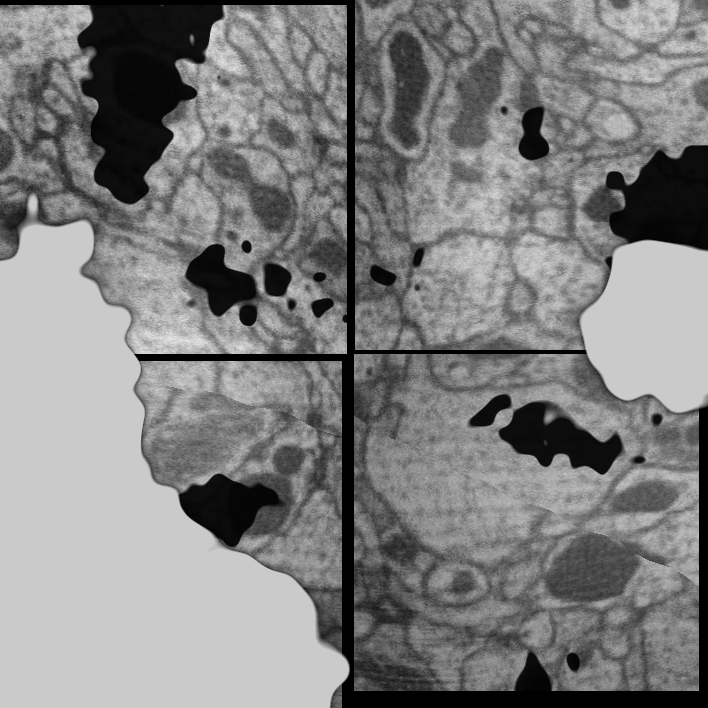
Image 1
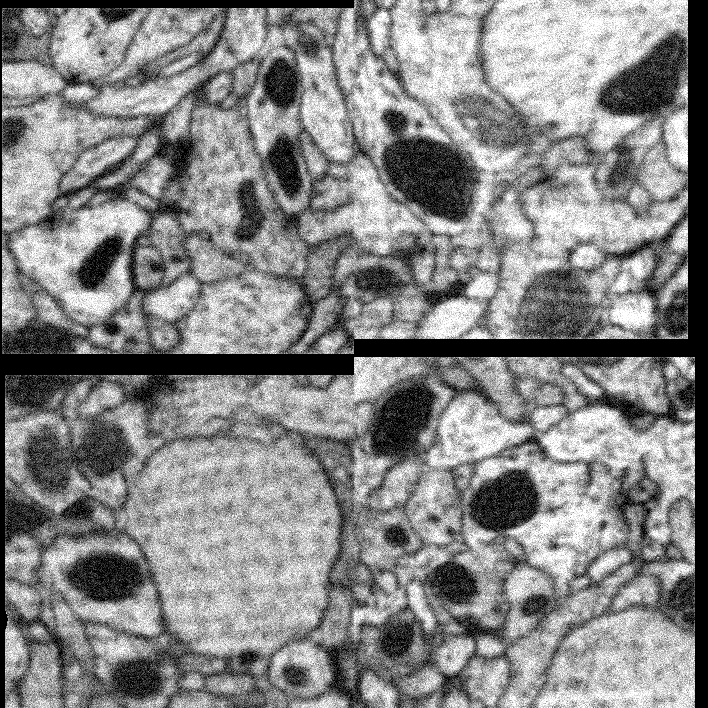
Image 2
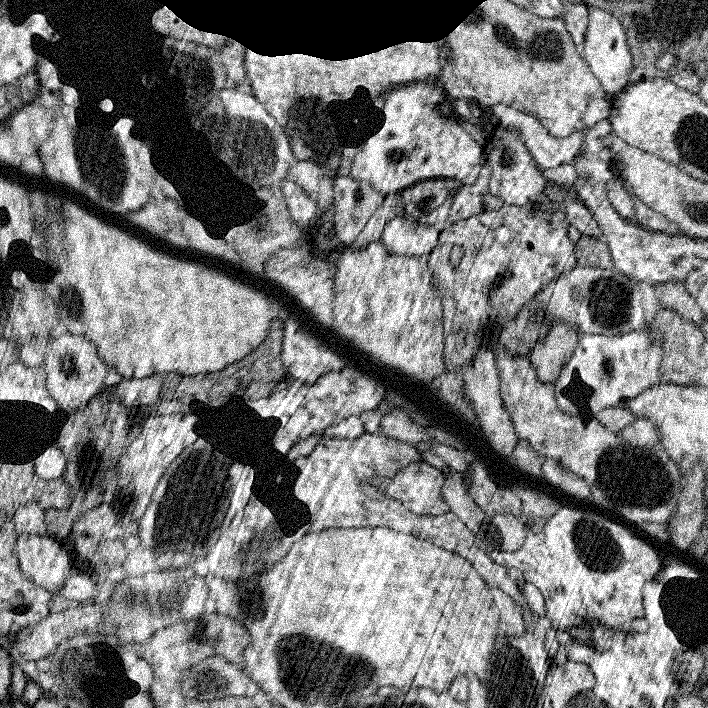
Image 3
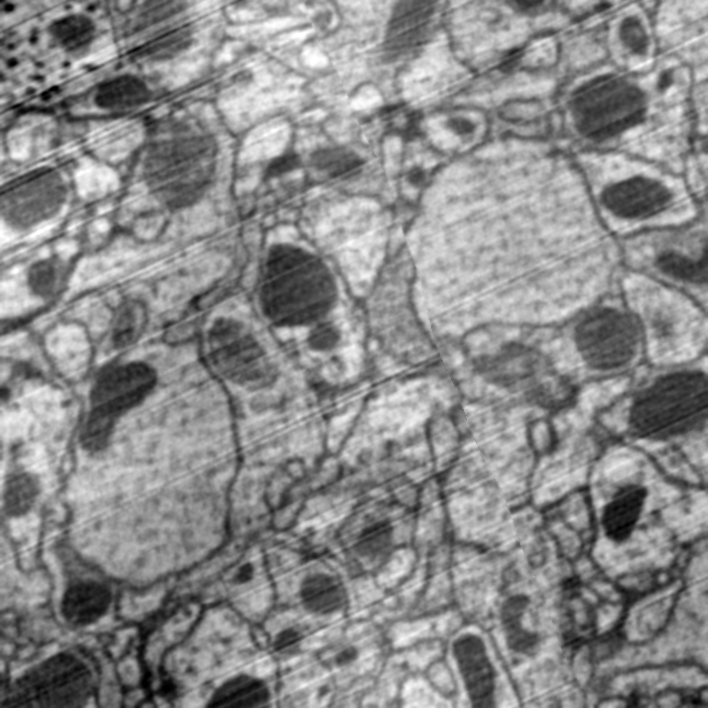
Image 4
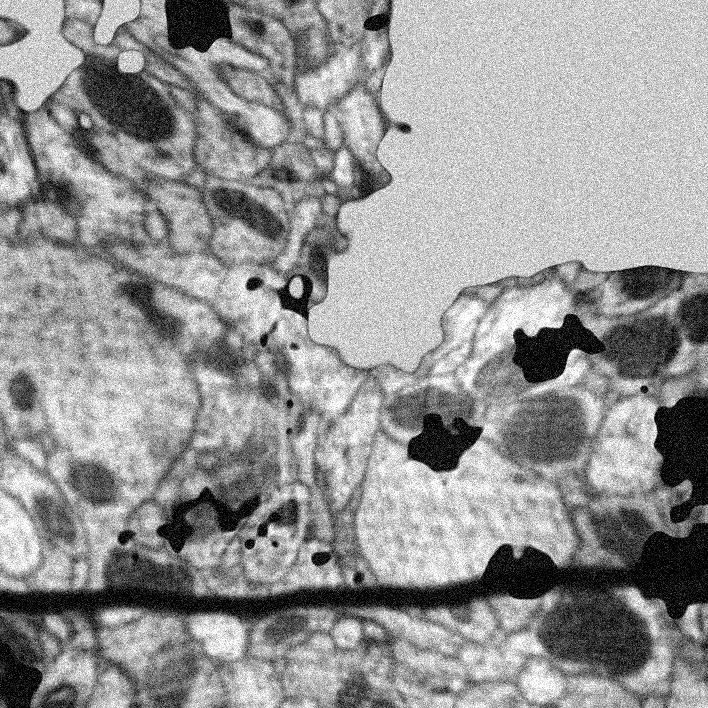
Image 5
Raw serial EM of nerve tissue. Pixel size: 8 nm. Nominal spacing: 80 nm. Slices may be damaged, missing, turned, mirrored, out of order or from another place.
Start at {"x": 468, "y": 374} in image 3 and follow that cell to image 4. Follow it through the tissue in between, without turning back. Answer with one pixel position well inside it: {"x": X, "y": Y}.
{"x": 440, "y": 625}

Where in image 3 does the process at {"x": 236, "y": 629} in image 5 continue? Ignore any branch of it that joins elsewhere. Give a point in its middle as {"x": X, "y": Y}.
{"x": 40, "y": 560}

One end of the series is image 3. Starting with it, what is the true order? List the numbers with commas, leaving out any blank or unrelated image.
3, 2, 4, 1, 5

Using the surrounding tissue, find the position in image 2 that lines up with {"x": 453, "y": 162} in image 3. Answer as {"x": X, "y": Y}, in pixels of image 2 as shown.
{"x": 118, "y": 231}

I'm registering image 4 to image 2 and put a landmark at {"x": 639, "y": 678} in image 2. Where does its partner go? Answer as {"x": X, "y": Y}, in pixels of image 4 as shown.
{"x": 139, "y": 502}

